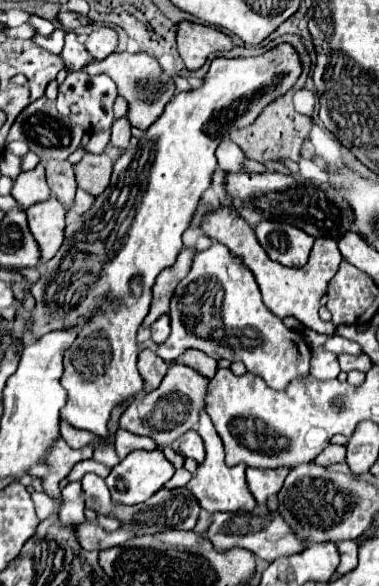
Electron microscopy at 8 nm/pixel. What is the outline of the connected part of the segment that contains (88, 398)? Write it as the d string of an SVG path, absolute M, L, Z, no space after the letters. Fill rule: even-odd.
M279 43L257 57L215 57L203 79L203 85L173 95L161 119L157 119L153 127L145 131L145 137L141 137L137 149L127 151L117 159L111 175L113 185L109 185L97 197L97 201L85 215L67 225L61 249L51 261L45 263L45 269L41 269L41 279L31 287L37 307L33 317L29 319L33 321L31 333L35 339L39 339L49 331L67 327L67 315L93 315L91 323L77 337L79 343L75 343L65 353L63 387L67 389L69 397L67 405L61 411L61 419L65 419L69 425L105 437L109 433L111 411L143 391L145 381L137 369L135 335L143 323L143 315L147 315L149 311L151 287L155 283L155 277L161 273L161 269L175 263L179 251L183 249L181 235L191 225L203 191L211 185L213 171L217 169L215 151L223 141L225 129L229 129L229 123L233 119L235 127L249 127L269 103L283 97L295 85L301 71L301 57L289 43ZM137 275L143 277L143 295L139 299L129 293L129 281ZM97 305L101 307L101 313L95 313Z

